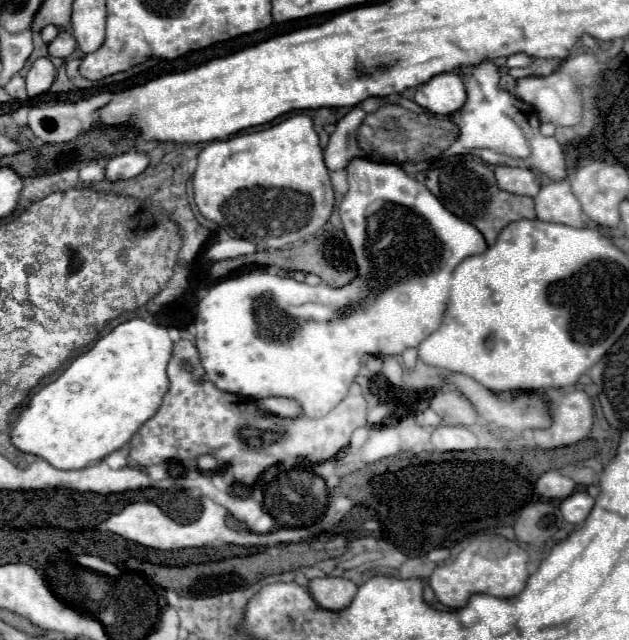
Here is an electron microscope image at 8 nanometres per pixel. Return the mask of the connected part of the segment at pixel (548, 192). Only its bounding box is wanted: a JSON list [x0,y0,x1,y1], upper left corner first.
[535,179,583,227]

